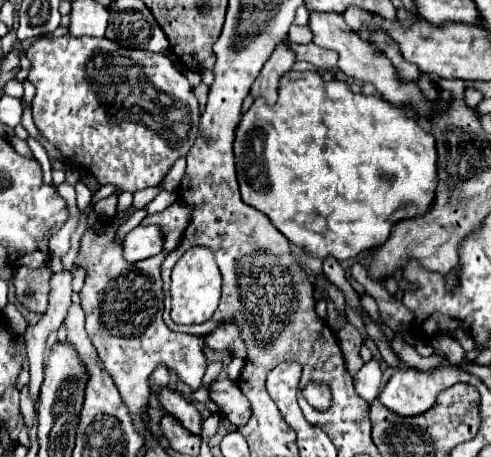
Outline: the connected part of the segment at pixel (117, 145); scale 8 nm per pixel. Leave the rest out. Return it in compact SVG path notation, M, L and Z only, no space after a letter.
M66 34L62 38L36 40L28 48L26 56L32 64L28 80L36 88L32 114L38 132L72 166L88 170L102 186L112 184L116 186L116 192L136 192L158 186L172 164L186 156L198 138L198 100L186 76L166 54L122 48L108 38L74 38Z

